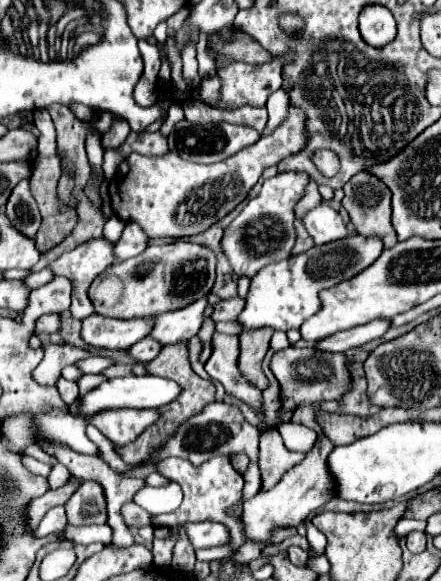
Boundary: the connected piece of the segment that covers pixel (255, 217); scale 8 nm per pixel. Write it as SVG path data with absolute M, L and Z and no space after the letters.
M278 173L276 177L270 177L264 181L258 197L254 197L242 213L230 223L230 227L224 233L224 253L238 275L254 277L264 265L288 259L294 247L294 205L300 201L304 187L308 183L306 173Z

